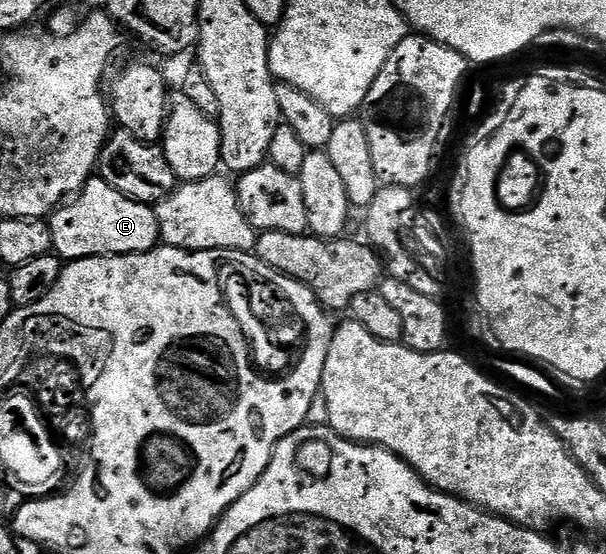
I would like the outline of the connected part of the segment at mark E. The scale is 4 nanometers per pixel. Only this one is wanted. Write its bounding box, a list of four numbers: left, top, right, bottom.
[50,178,161,262]

